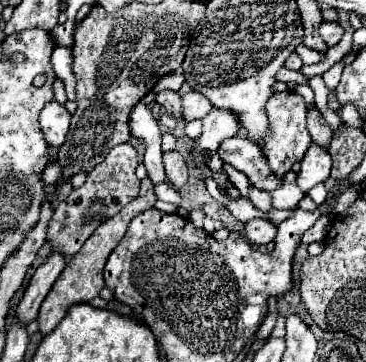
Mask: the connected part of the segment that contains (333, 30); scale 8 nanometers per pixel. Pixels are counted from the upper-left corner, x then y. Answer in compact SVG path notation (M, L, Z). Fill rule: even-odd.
M323 21L321 27L319 27L319 33L321 33L323 41L325 41L329 47L333 47L333 45L337 45L337 43L341 41L341 37L343 37L343 27L341 27L341 23L337 23L337 21Z

